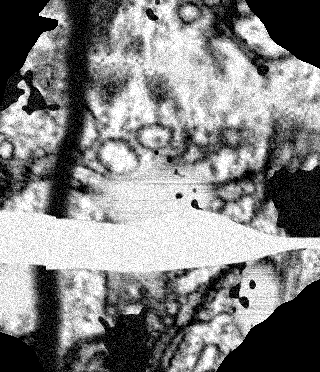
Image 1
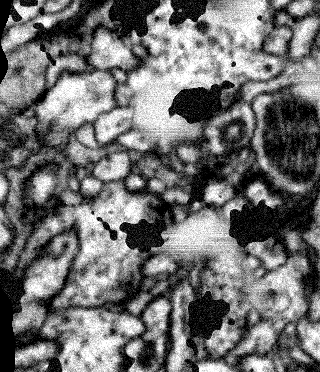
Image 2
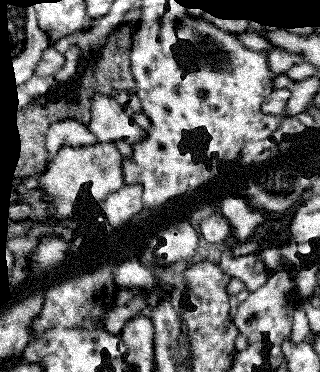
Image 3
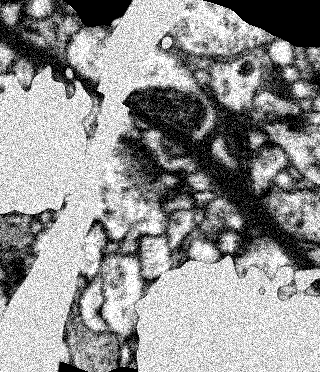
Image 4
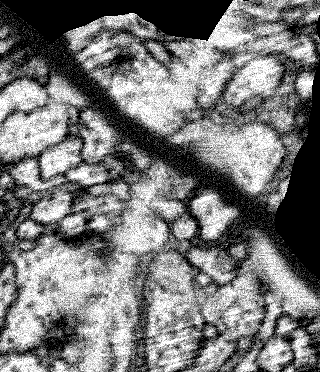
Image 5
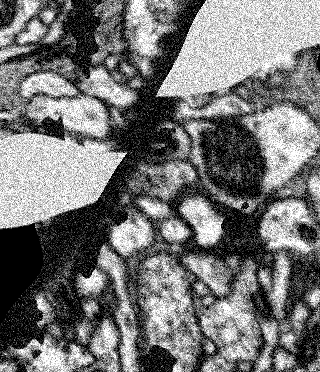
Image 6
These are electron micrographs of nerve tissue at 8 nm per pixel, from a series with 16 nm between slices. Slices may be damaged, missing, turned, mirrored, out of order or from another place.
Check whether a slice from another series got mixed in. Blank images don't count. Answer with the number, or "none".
1

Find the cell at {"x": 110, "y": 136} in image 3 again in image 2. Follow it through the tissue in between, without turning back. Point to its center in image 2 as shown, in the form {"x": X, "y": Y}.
{"x": 108, "y": 52}

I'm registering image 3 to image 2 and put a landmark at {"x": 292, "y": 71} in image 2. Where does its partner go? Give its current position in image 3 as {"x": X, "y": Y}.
{"x": 288, "y": 126}

